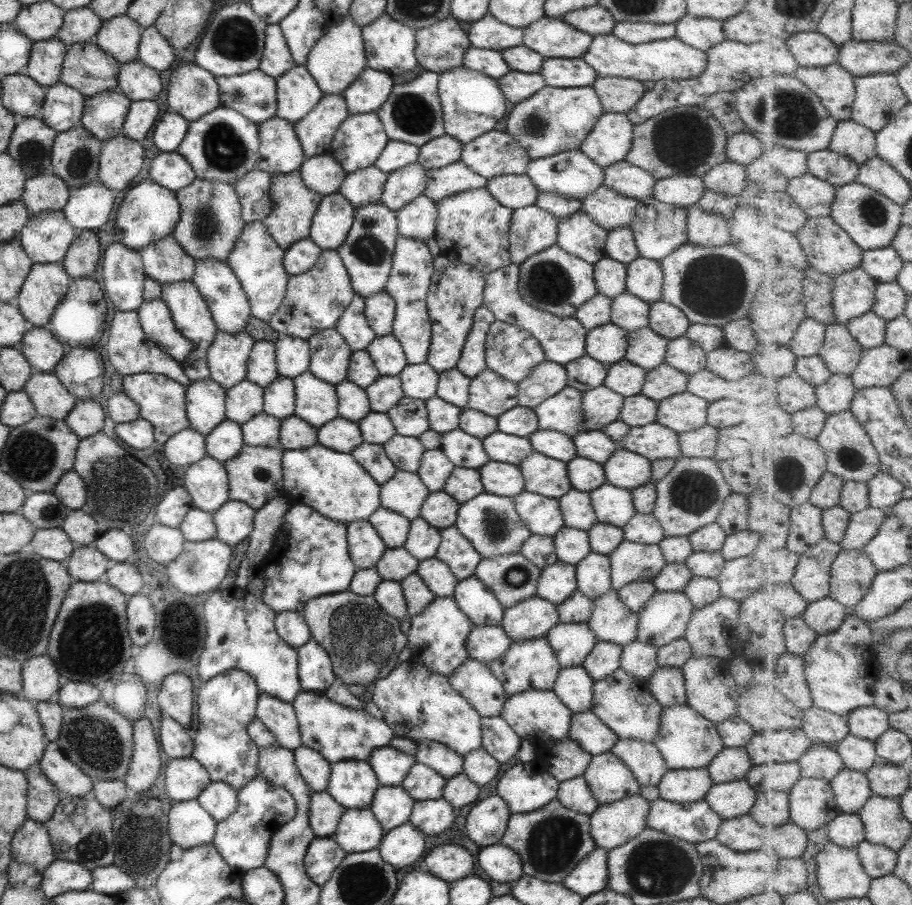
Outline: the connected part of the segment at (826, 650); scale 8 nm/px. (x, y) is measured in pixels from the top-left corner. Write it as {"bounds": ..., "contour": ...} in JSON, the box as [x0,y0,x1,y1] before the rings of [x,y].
{"bounds":[802,611,882,718],"contour":[[[852,611],[838,629],[818,636],[811,650],[802,656],[814,705],[843,718],[860,707],[875,705],[876,684],[882,670],[874,642],[871,625]]]}

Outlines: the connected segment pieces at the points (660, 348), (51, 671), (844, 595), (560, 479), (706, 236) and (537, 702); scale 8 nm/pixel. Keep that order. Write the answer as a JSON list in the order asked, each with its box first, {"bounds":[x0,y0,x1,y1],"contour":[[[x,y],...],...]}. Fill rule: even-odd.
[{"bounds":[624,326,668,370],"contour":[[[648,326],[628,333],[624,360],[651,370],[664,362],[668,339],[655,334]]]},{"bounds":[20,656,59,704],"contour":[[[47,656],[29,658],[20,664],[22,690],[20,697],[31,704],[49,701],[59,688],[59,674]]]},{"bounds":[830,549,878,609],"contour":[[[864,549],[843,550],[831,569],[830,597],[849,609],[871,590],[878,567]]]},{"bounds":[517,451,572,498],"contour":[[[532,451],[517,466],[524,480],[524,490],[545,498],[563,496],[572,488],[567,478],[566,463]]]},{"bounds":[685,205,730,247],"contour":[[[695,205],[685,209],[687,243],[706,247],[730,244],[730,228],[723,218]]]},{"bounds":[500,690,572,740],"contour":[[[528,690],[508,695],[503,704],[500,718],[507,723],[519,738],[528,740],[563,740],[568,738],[572,713],[555,697],[555,693],[542,690]]]}]

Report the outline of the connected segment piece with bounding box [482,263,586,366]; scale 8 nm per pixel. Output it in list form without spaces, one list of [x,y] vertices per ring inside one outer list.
[[[511,263],[509,266],[498,268],[484,275],[482,305],[493,313],[494,320],[520,326],[521,329],[526,330],[539,342],[549,362],[564,366],[568,362],[581,358],[584,355],[586,330],[574,317],[559,318],[523,303],[517,291],[517,281],[518,265]]]

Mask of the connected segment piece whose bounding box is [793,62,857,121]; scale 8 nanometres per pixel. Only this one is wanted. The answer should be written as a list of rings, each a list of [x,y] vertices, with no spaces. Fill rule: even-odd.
[[[837,62],[825,67],[800,66],[793,76],[819,95],[823,106],[839,121],[851,119],[857,96],[857,78],[851,71]]]

